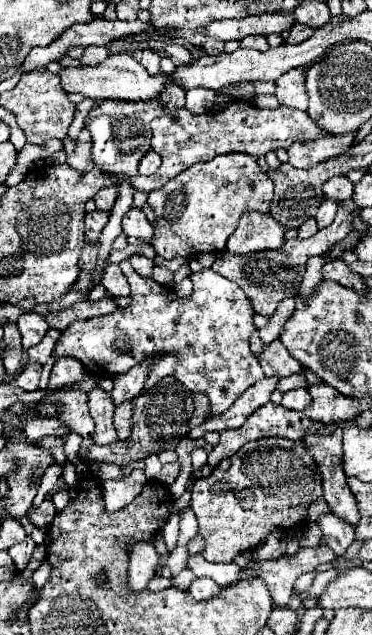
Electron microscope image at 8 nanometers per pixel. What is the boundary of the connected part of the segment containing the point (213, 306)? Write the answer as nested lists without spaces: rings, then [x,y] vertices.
[[[121,261],[119,265],[131,285],[131,305],[125,307],[125,311],[115,311],[111,315],[103,317],[93,317],[87,321],[75,321],[65,329],[57,341],[55,347],[55,357],[61,355],[73,355],[83,361],[85,369],[95,373],[95,375],[119,375],[127,373],[131,367],[151,359],[151,357],[161,357],[175,353],[179,355],[179,365],[173,373],[181,385],[185,385],[191,393],[205,393],[209,395],[211,403],[211,415],[225,413],[229,405],[233,405],[245,389],[255,385],[259,379],[265,377],[257,357],[249,349],[249,335],[253,333],[253,307],[243,289],[235,285],[233,281],[225,279],[223,275],[215,273],[213,269],[204,269],[190,276],[194,282],[193,293],[187,299],[179,299],[173,289],[163,287],[155,283],[151,277],[139,277],[135,269],[131,269],[129,261]]]

